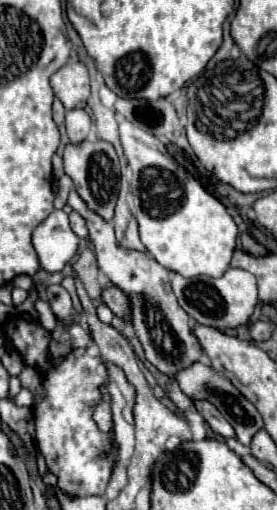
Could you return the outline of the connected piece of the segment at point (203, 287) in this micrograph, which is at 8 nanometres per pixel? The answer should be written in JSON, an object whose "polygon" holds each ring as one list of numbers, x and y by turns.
{"polygon":[[227,269,223,277,213,279,207,275,199,277,181,277,175,275,173,279,173,293,179,301,179,305,187,311,191,319,195,319,201,325,217,327,217,329,235,329,239,325,245,325,249,317,253,315,257,307,257,281,253,283,253,275,243,269]]}

